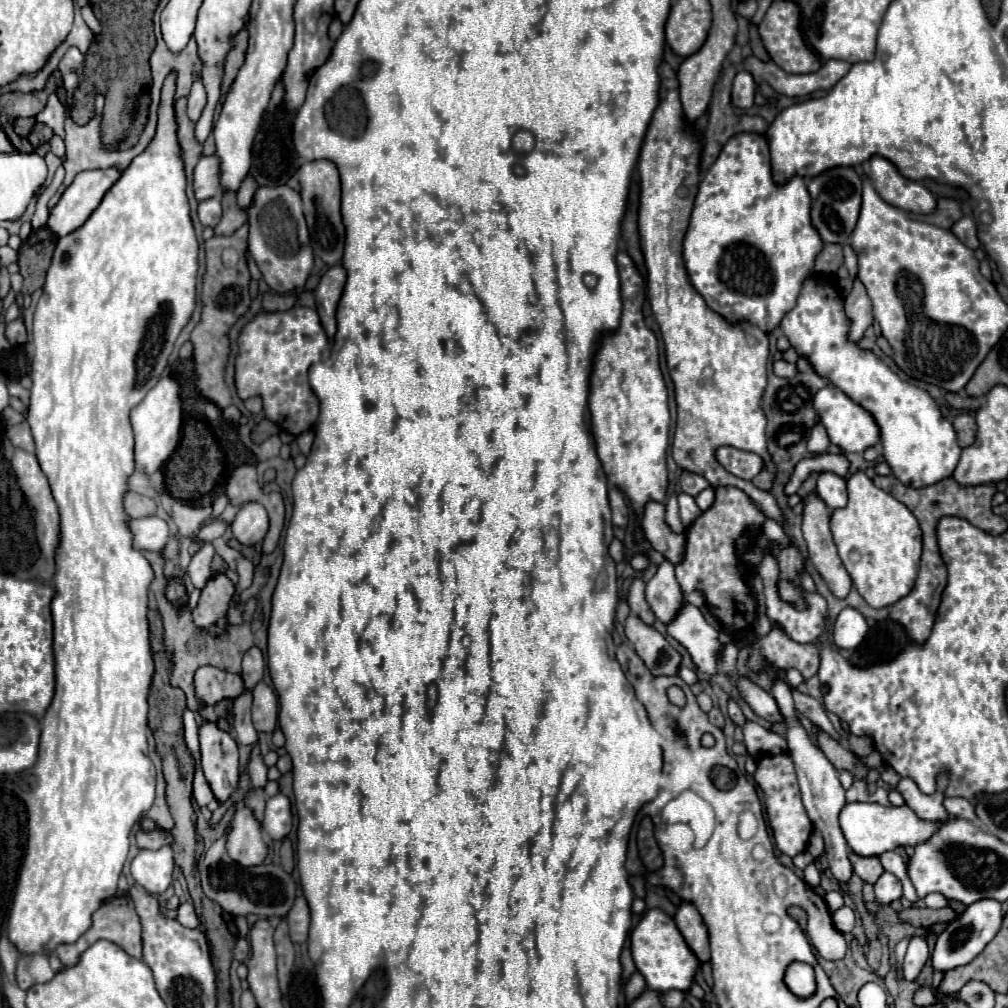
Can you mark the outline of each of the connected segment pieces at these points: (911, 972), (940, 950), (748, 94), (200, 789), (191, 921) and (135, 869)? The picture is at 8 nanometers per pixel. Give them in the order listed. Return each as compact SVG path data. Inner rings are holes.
M911 937L907 955L905 955L905 963L903 963L903 971L905 971L905 981L915 981L923 969L923 965L929 959L929 947L925 937Z
M981 899L971 903L963 915L959 915L955 921L951 921L947 925L947 929L939 935L935 949L933 949L933 967L937 971L949 971L955 969L959 965L967 965L971 959L975 959L975 955L979 955L983 951L983 947L987 947L987 943L997 935L999 927L1001 927L1001 903L995 899Z
M739 71L733 81L731 89L731 105L749 109L753 105L753 93L755 93L755 81L747 71Z
M197 769L195 771L195 781L193 781L193 797L197 801L197 805L209 805L209 801L213 801L213 791L209 787L209 783L203 777L203 771Z
M181 903L179 905L179 909L177 909L177 921L181 925L185 925L185 927L191 927L191 929L199 927L199 919L197 919L195 909L193 909L191 903Z
M161 847L157 851L139 851L131 861L131 877L151 895L163 893L173 881L173 851Z

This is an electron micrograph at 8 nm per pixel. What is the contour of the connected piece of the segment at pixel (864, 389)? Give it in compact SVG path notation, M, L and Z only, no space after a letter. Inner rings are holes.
M807 279L797 305L783 317L781 329L789 337L799 355L807 355L815 371L849 395L855 403L865 407L881 429L883 457L893 465L893 475L907 487L927 487L953 475L961 447L955 429L945 419L937 403L927 391L905 383L871 351L859 349L847 341L849 319L843 315L843 297L835 279Z

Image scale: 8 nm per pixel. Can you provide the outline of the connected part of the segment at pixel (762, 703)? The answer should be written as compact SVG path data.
M735 677L735 683L737 683L741 695L745 697L745 701L751 705L751 709L759 717L763 717L771 723L783 723L785 721L781 711L779 711L779 705L775 703L775 699L767 691L763 691L759 685L755 685L747 677Z

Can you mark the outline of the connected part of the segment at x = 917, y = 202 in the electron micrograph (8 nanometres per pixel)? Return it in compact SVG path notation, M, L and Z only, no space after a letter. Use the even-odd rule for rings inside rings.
M871 157L869 163L871 163L869 179L875 185L877 193L889 205L911 213L923 213L923 215L935 211L937 201L921 183L901 177L895 171L895 165L891 165L883 157Z

